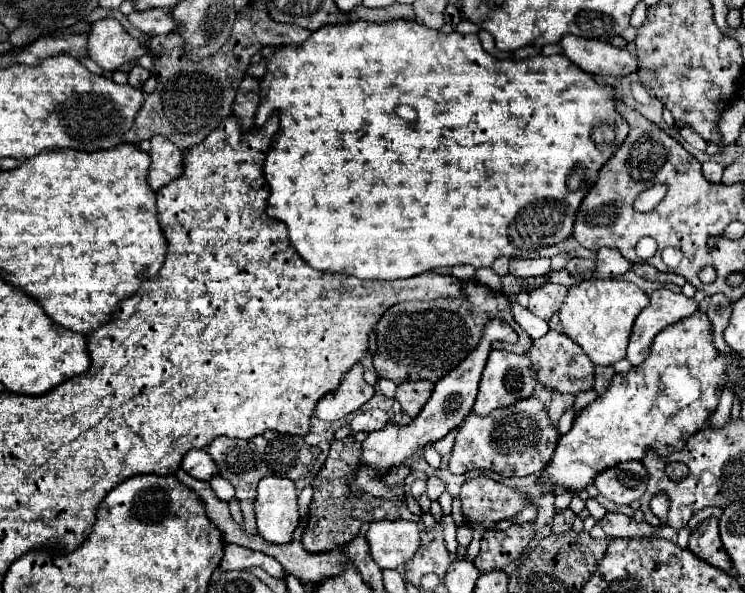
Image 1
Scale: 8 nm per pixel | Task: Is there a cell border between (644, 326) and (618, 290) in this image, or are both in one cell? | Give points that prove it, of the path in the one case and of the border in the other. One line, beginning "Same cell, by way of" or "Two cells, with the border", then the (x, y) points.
Two cells, with the border (626, 358), (627, 345), (630, 341), (631, 331), (636, 316), (647, 306), (647, 303), (650, 303), (649, 295)

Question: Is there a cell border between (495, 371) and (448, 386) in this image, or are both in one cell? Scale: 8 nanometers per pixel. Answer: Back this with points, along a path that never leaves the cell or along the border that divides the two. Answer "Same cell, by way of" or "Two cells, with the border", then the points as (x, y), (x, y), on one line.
Two cells, with the border (473, 411), (473, 405), (476, 401), (476, 396), (479, 390), (479, 383), (481, 380), (482, 372), (484, 371), (490, 352), (495, 347)

